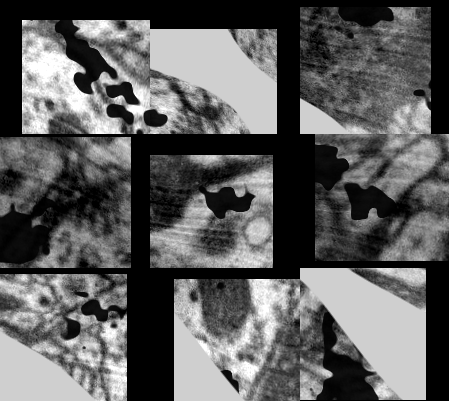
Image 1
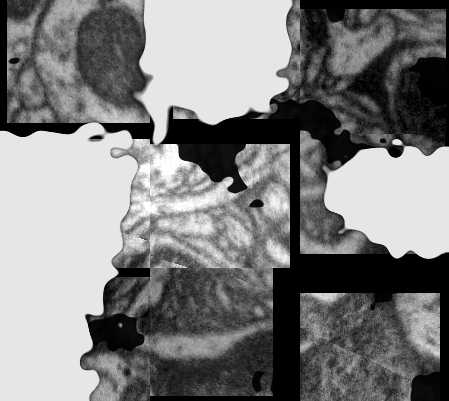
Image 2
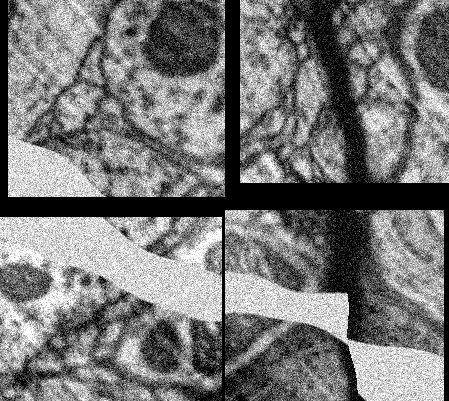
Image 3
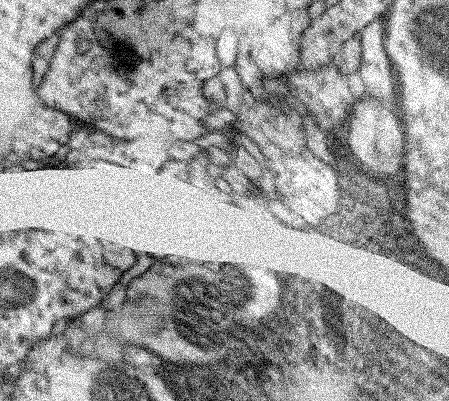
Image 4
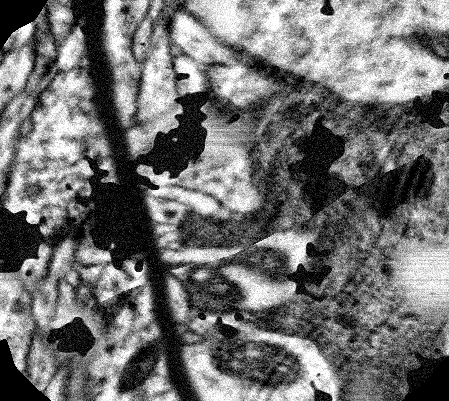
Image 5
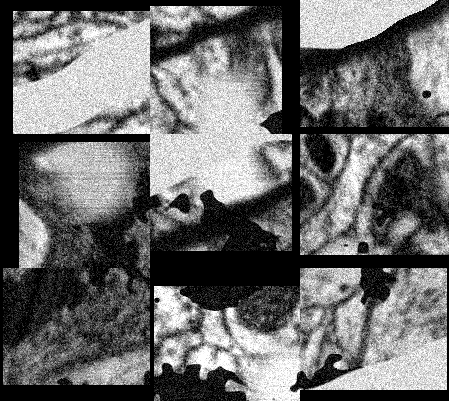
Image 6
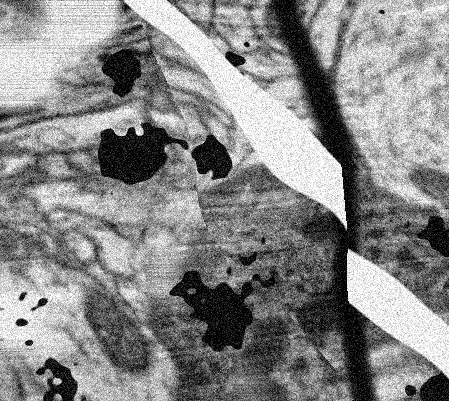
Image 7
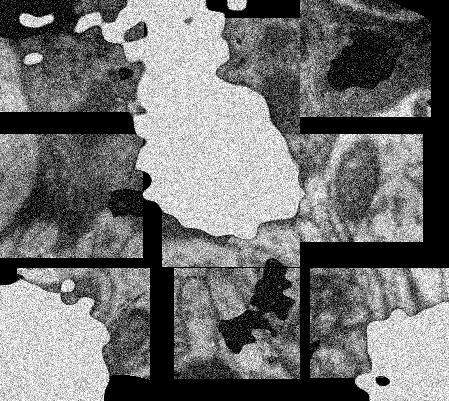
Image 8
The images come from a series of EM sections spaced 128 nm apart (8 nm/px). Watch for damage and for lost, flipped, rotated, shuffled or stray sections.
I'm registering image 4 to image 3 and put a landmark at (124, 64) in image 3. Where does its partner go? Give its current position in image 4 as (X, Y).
(76, 81)

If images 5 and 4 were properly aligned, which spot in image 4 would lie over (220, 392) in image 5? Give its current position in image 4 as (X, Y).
(71, 400)

